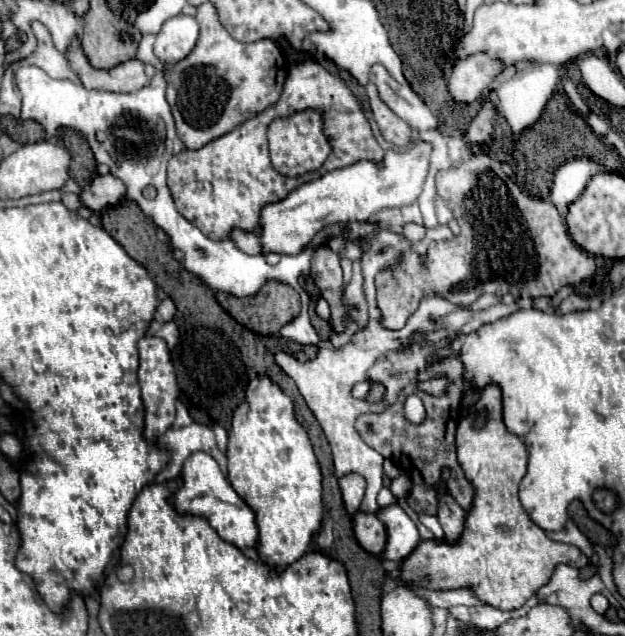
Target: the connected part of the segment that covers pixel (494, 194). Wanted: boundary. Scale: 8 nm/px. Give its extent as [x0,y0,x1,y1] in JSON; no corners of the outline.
[376,154,594,330]

